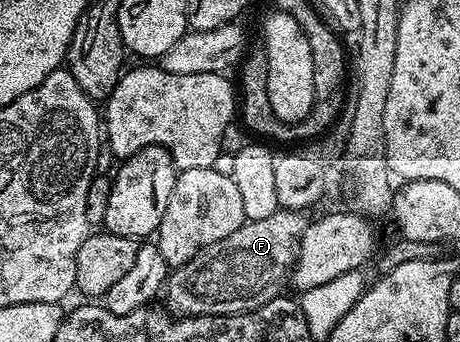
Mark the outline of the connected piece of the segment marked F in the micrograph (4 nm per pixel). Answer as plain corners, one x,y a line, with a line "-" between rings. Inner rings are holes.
280,209
269,215
269,219
246,220
233,235
225,235
217,243
203,249
189,263
178,266
165,282
166,304
176,314
185,317
201,315
233,315
234,313
252,313
257,307
269,303
284,292
283,281
288,280
291,268
295,266
295,256
299,253
299,240
307,229
309,221
302,212
294,209

